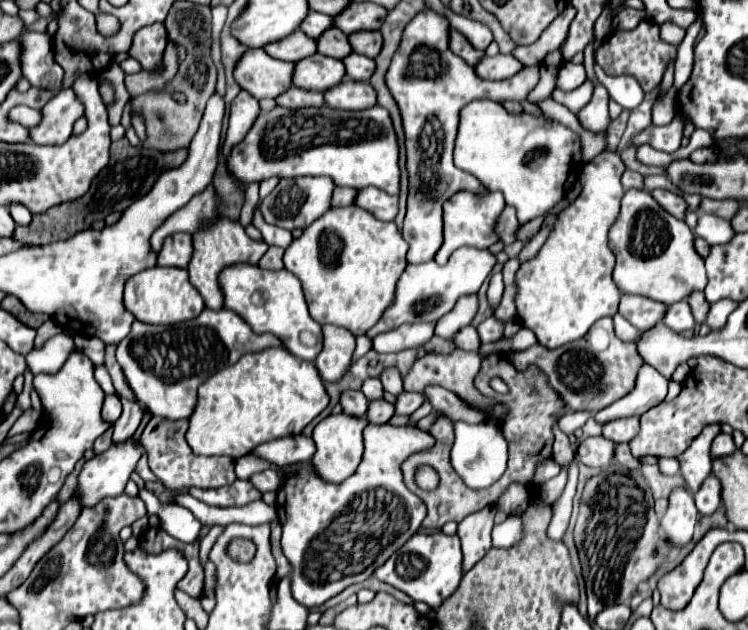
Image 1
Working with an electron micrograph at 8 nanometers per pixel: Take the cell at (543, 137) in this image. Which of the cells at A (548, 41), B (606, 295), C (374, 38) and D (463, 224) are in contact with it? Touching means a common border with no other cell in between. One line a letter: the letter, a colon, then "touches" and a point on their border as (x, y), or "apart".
A: apart
B: touches (580, 172)
C: apart
D: touches (499, 192)

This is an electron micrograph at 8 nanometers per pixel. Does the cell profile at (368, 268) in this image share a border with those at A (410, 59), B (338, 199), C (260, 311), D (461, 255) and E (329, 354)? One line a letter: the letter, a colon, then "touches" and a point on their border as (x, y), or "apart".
A: touches (407, 244)
B: touches (342, 206)
C: touches (304, 295)
D: touches (392, 300)
E: touches (341, 326)

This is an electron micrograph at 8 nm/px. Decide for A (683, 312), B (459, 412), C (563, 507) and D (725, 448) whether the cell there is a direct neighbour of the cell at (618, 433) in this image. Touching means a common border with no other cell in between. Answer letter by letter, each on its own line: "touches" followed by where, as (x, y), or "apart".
A: apart
B: apart
C: apart
D: apart

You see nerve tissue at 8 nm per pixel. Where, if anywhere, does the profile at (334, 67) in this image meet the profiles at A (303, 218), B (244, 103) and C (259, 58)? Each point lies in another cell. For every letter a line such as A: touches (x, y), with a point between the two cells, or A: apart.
A: apart
B: apart
C: touches (292, 74)

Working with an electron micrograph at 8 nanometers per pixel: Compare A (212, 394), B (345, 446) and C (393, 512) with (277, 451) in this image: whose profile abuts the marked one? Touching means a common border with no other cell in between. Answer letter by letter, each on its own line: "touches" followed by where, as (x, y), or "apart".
A: touches (275, 438)
B: touches (315, 447)
C: touches (290, 465)

